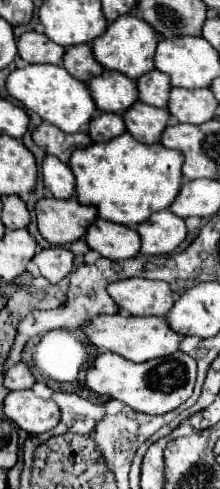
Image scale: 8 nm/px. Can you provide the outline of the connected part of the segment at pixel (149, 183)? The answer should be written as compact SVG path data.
M129 132L109 140L75 150L69 168L77 182L77 200L99 210L99 218L115 224L141 224L153 212L165 210L175 200L183 176L183 156L179 150L167 150L163 144L139 144Z

